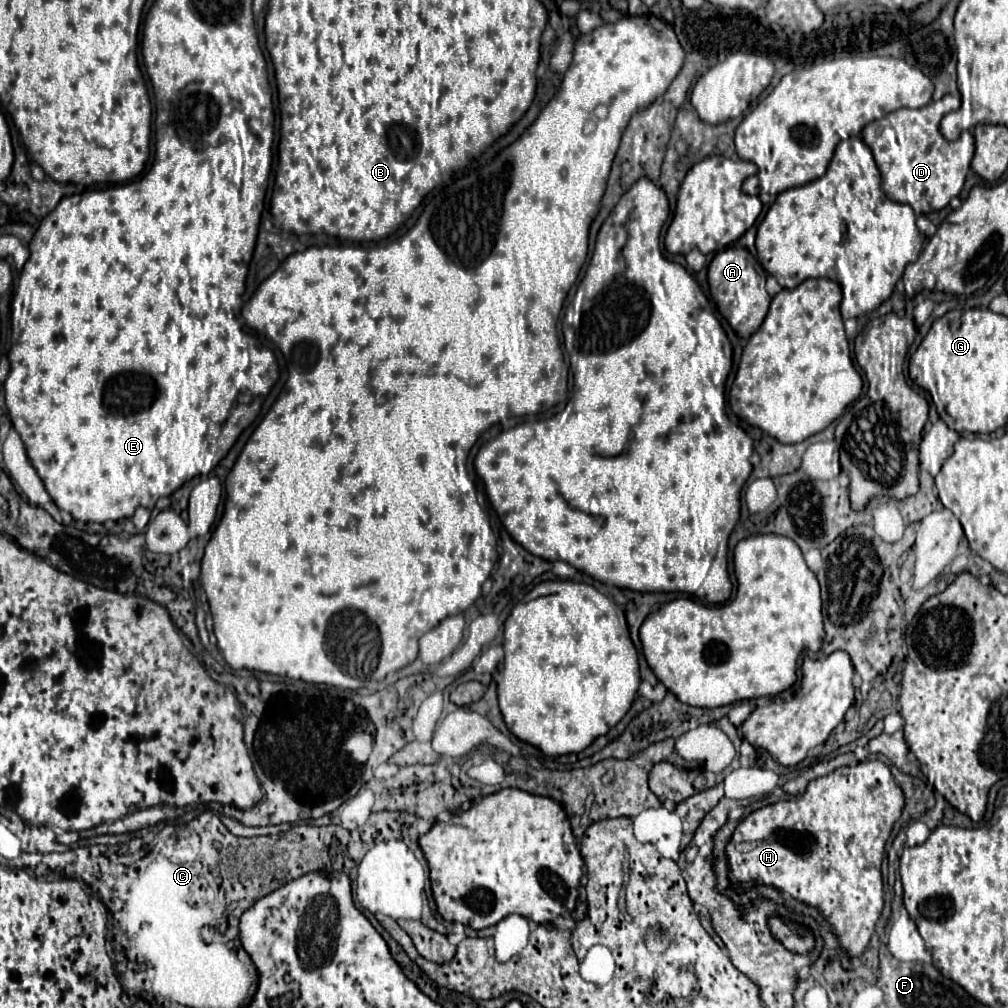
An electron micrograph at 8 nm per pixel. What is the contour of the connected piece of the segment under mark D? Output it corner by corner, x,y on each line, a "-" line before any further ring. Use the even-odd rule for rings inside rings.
944,95
940,101
932,101
920,109
898,109
880,121
868,123
862,131
862,139
872,149
874,161
880,163
882,187
884,187
886,195
892,201
908,203
916,215
944,209
950,203
950,199
962,191
962,185
964,185
964,179
967,177
970,161
974,155
974,139
970,133
964,133
958,141
948,141
940,133
942,117
950,111
956,111
958,107
960,107
960,97

